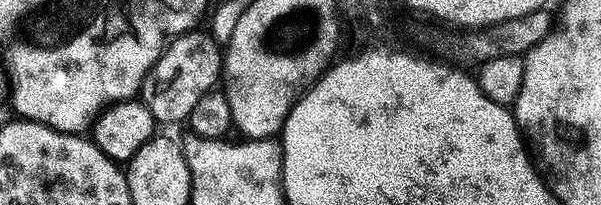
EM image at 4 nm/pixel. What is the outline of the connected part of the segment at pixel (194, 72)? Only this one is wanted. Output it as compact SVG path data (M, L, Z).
M193 30L184 33L183 36L175 37L165 47L164 52L154 62L154 66L146 74L144 84L140 87L138 96L145 106L150 110L150 114L156 120L157 125L181 124L187 121L190 110L194 110L194 105L200 101L207 92L213 91L217 87L222 76L222 50L213 40L207 31Z

